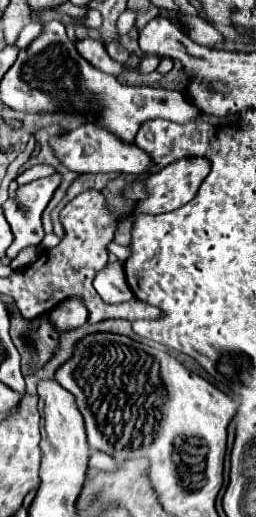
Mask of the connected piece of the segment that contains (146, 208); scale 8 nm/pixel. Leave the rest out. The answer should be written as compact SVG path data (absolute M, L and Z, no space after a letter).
M184 158L166 166L162 172L150 178L150 196L138 204L140 212L162 214L184 206L196 196L208 172L210 162L206 158Z

